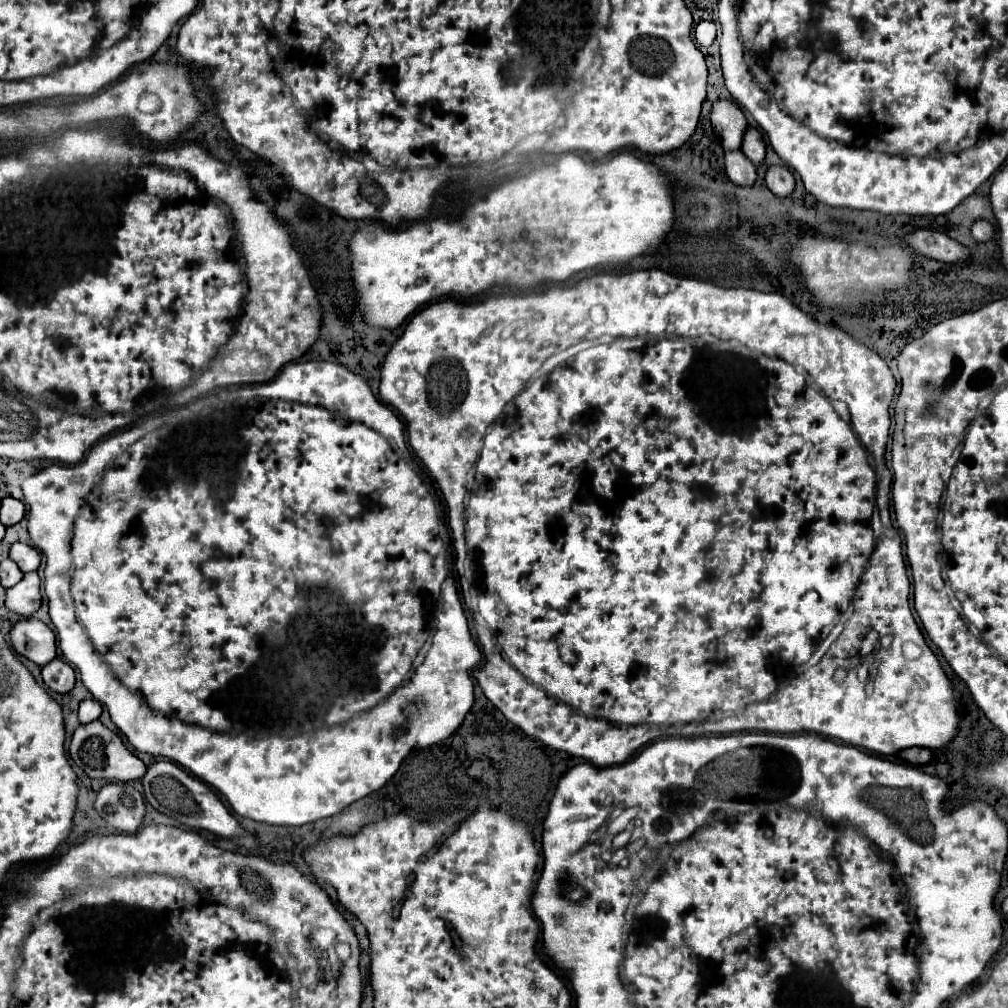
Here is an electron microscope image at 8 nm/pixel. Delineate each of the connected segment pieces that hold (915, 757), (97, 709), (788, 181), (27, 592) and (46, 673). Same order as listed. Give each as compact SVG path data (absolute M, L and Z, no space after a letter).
M912 747L912 749L906 749L900 753L902 759L906 759L908 763L912 765L926 765L932 761L932 751L930 749L918 749L918 747Z
M84 699L80 703L80 709L78 709L78 715L80 715L80 723L90 723L94 719L98 719L102 713L102 705L94 699Z
M770 165L764 181L766 181L768 189L778 197L786 197L794 191L794 177L792 177L790 169L784 165Z
M26 573L18 585L6 591L6 607L22 617L30 617L40 603L40 579L36 573Z
M54 659L42 667L42 681L48 689L56 693L68 693L74 687L76 677L74 677L74 669L66 661Z

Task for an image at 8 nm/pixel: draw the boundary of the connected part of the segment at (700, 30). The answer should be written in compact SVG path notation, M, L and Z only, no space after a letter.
M700 21L696 25L694 37L702 47L710 47L714 43L714 39L716 39L716 25L712 21Z

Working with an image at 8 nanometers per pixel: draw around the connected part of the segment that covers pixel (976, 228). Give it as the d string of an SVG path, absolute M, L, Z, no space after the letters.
M976 221L972 225L970 233L976 241L990 241L990 239L994 239L994 225L988 221Z

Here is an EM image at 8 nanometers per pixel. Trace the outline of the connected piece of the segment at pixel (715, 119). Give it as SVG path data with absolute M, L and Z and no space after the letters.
M730 99L716 101L710 111L710 121L712 121L714 133L718 135L724 151L740 149L742 135L748 127L748 121L734 101Z

